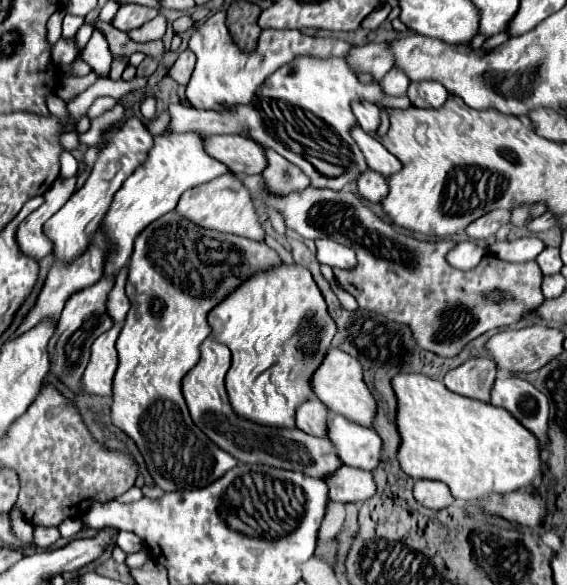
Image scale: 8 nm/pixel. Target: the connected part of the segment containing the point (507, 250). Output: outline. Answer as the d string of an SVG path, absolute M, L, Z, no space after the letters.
M527 235L527 237L515 239L515 241L493 241L489 245L489 249L505 261L521 263L521 261L535 259L545 249L545 243L535 235Z

